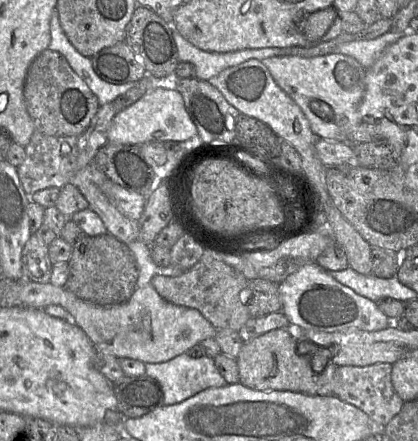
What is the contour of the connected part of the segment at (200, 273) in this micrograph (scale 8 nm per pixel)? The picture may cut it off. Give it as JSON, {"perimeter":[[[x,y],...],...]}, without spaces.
{"perimeter":[[[221,260],[198,261],[179,276],[155,275],[150,284],[166,301],[199,311],[216,329],[239,331],[251,318],[248,310],[249,280]]]}

